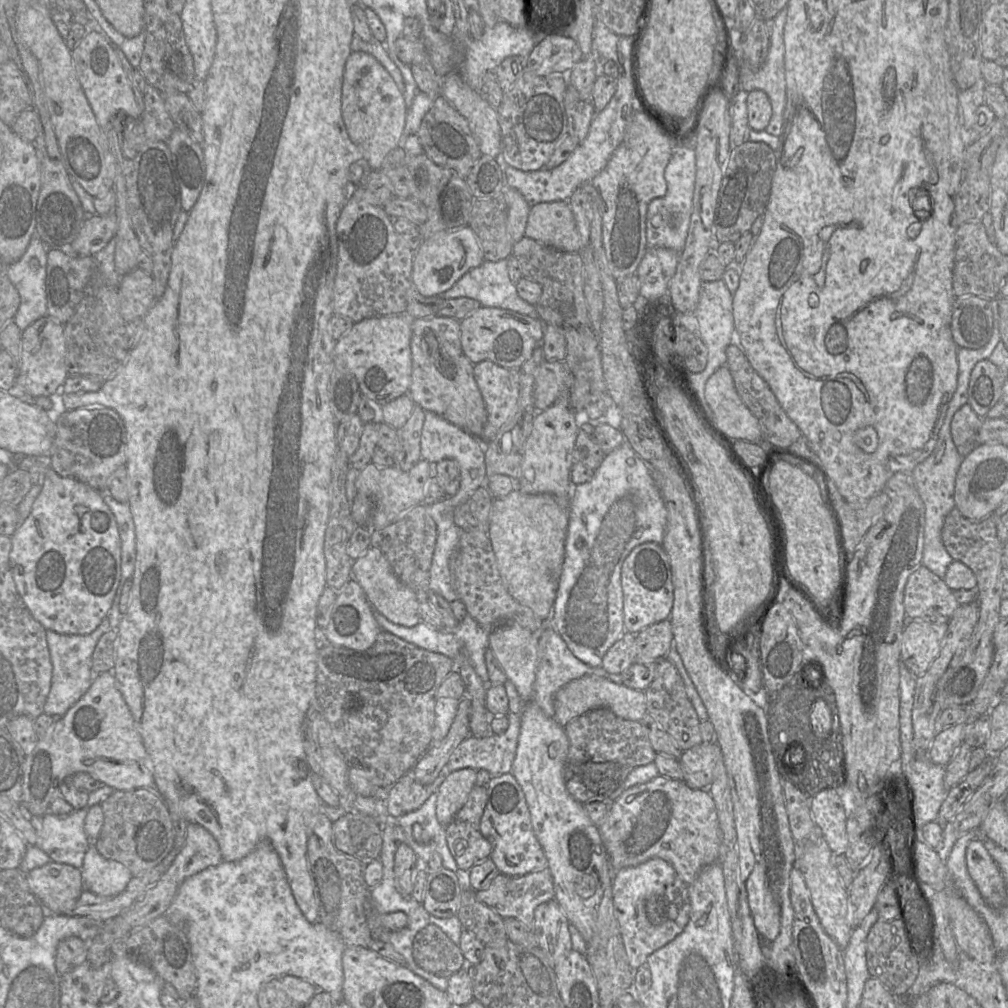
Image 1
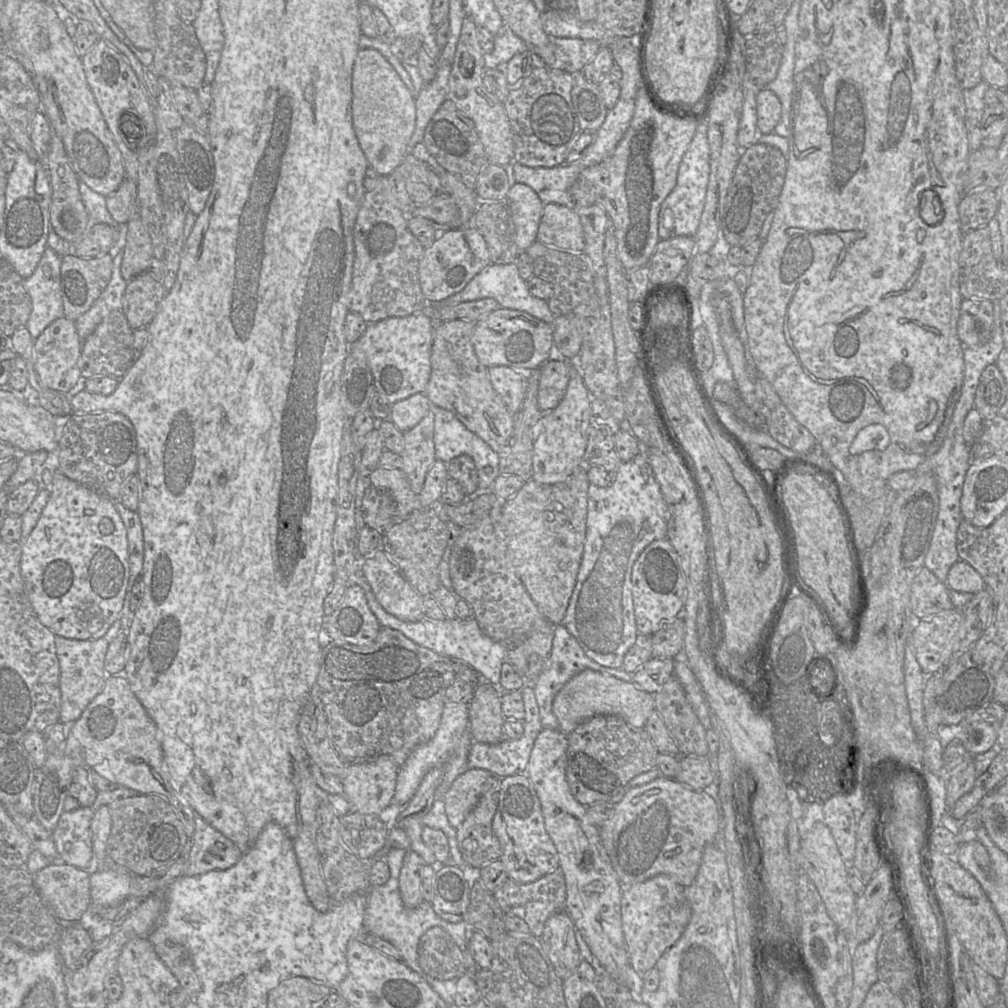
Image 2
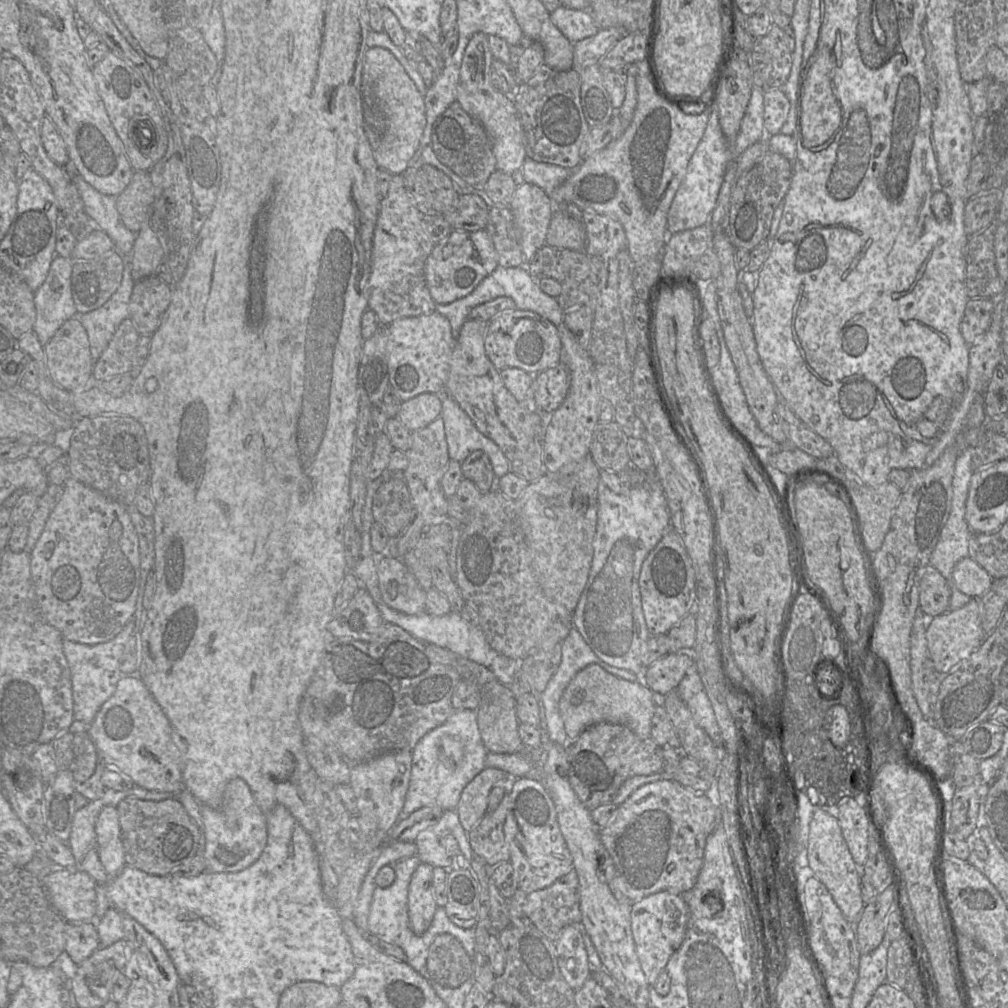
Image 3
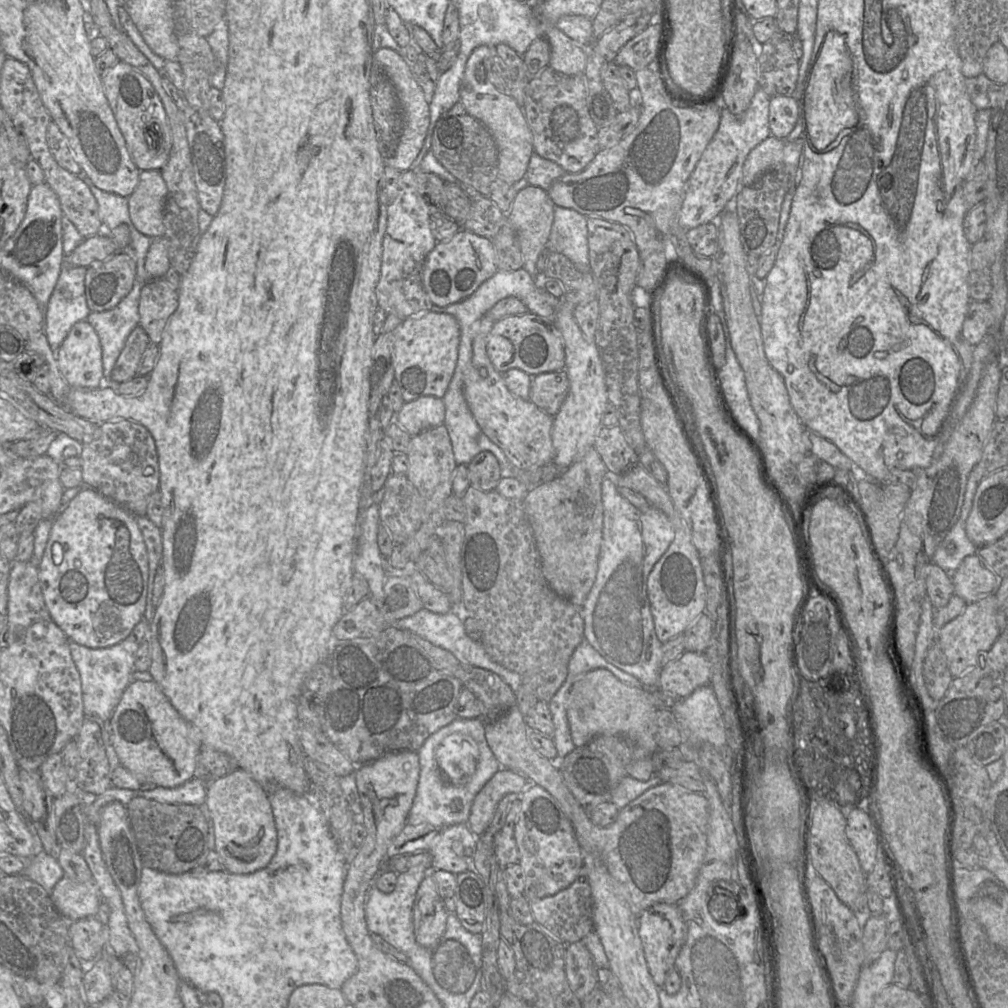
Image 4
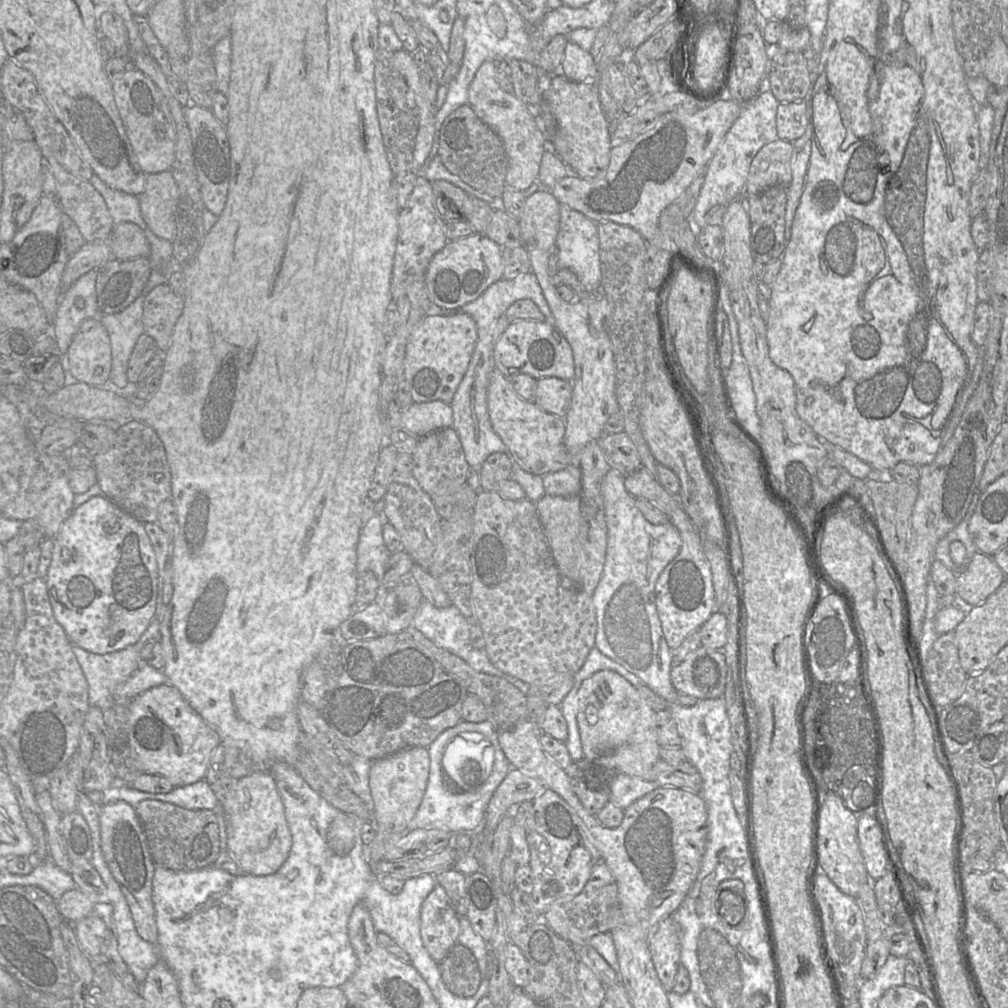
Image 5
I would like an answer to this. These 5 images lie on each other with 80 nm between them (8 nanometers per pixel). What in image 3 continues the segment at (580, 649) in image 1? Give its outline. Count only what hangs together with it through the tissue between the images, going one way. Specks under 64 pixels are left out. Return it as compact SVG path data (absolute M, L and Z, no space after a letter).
M646 473L647 480L631 488L628 495L616 494L603 482L597 487L598 514L593 540L593 559L586 585L572 612L572 624L595 655L606 664L642 676L645 646L651 637L642 611L639 575L650 551L671 528L670 511L662 486L654 473Z

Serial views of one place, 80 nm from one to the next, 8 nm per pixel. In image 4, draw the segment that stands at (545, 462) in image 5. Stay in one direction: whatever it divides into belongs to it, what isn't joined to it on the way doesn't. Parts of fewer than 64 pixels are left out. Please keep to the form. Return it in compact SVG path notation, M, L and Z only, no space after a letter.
M484 316L478 320L478 329L472 342L472 359L463 379L466 402L476 422L487 437L522 470L543 467L553 462L554 448L551 439L553 416L537 407L530 399L513 395L505 385L487 355L487 337L495 321Z

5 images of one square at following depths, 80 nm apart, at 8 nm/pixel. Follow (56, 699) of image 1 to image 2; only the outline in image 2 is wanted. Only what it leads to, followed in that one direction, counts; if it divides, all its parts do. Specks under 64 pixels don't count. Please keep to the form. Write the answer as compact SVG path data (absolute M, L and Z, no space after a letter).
M122 616L112 624L106 634L98 639L77 640L61 636L55 637L56 653L60 667L61 708L60 720L63 724L75 722L89 703L103 690L108 676L104 663L108 646L119 633L124 632Z

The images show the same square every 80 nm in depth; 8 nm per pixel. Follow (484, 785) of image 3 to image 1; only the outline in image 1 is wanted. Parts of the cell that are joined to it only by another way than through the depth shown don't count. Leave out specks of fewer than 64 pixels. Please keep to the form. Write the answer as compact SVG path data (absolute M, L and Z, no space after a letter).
M464 768L451 772L436 791L436 816L446 826L466 803L476 784L477 770Z

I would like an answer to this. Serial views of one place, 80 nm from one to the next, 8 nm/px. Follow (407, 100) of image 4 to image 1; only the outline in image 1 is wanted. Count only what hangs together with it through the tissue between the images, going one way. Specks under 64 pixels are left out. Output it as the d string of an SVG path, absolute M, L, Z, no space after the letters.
M351 52L343 73L342 118L350 139L372 171L379 171L387 154L402 144L407 111L403 93L384 66L371 54Z

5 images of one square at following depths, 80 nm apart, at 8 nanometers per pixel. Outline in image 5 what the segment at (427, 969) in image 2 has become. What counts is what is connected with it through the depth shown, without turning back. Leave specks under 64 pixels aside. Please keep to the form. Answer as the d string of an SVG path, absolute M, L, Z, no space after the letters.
M455 944L439 963L446 987L460 997L473 996L481 983L482 975L478 962L470 949Z

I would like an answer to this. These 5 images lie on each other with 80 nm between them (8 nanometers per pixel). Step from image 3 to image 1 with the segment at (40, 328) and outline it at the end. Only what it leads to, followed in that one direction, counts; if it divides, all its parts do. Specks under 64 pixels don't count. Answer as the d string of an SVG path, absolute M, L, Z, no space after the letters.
M33 236L24 255L8 265L8 277L20 295L20 305L13 321L21 330L47 316L46 265L49 249L52 248Z

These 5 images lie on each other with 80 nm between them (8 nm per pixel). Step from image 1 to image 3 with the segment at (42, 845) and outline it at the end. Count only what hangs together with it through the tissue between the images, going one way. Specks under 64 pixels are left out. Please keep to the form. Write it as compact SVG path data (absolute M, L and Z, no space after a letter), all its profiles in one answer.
M103 800L90 801L86 806L78 809L74 815L70 837L67 845L77 863L96 847L95 823L103 806Z

